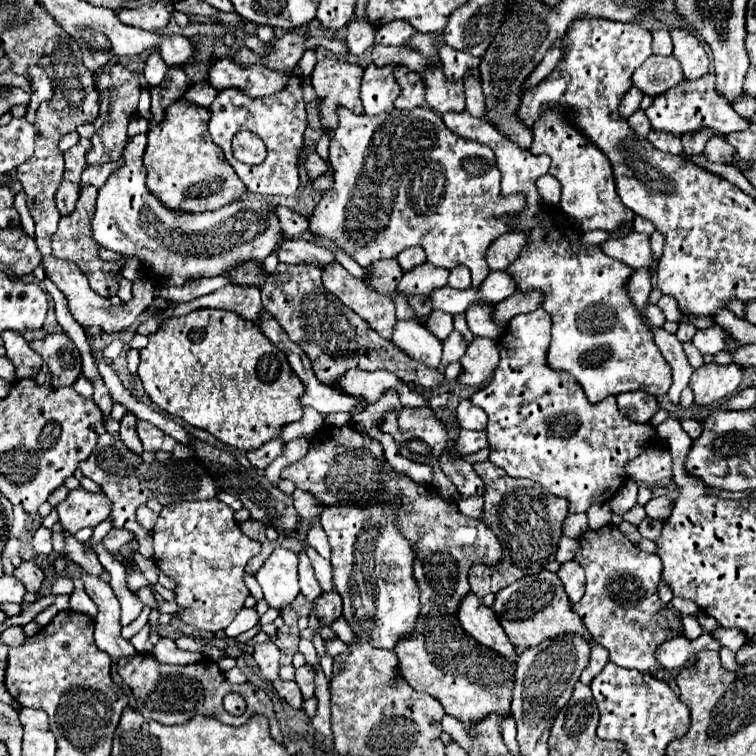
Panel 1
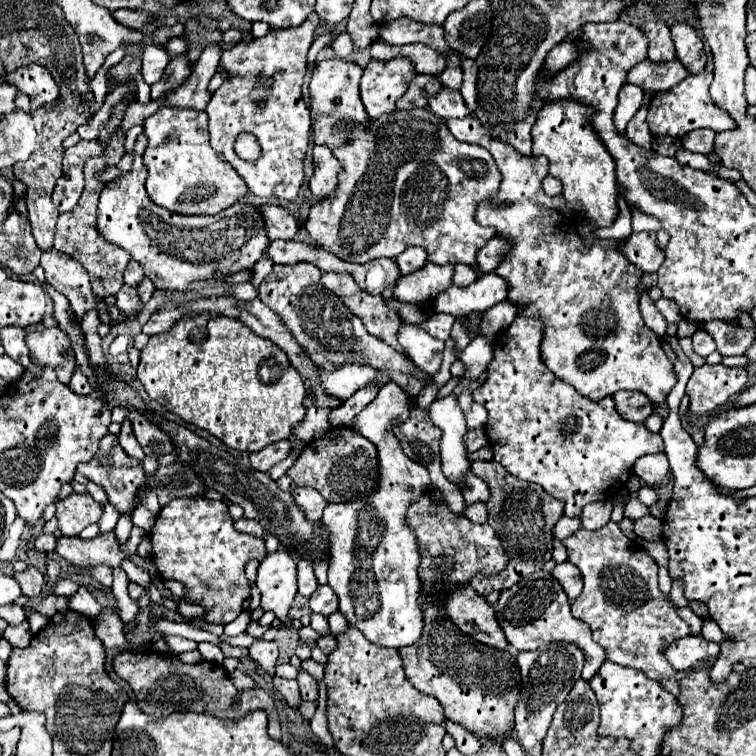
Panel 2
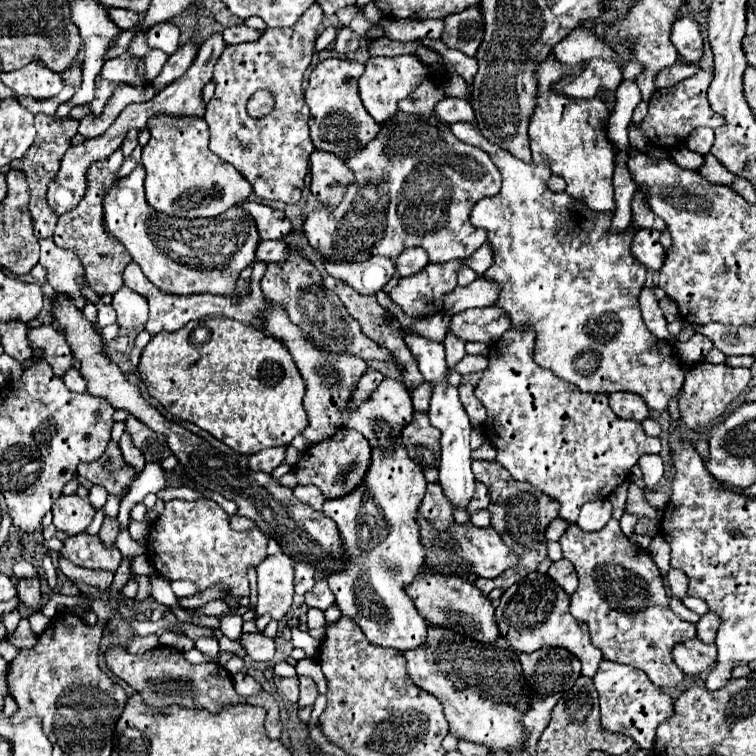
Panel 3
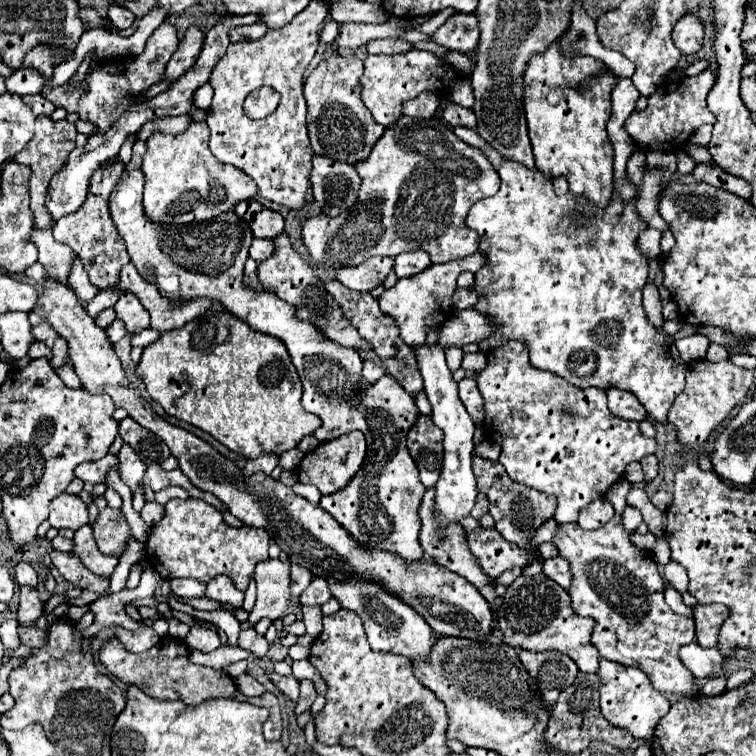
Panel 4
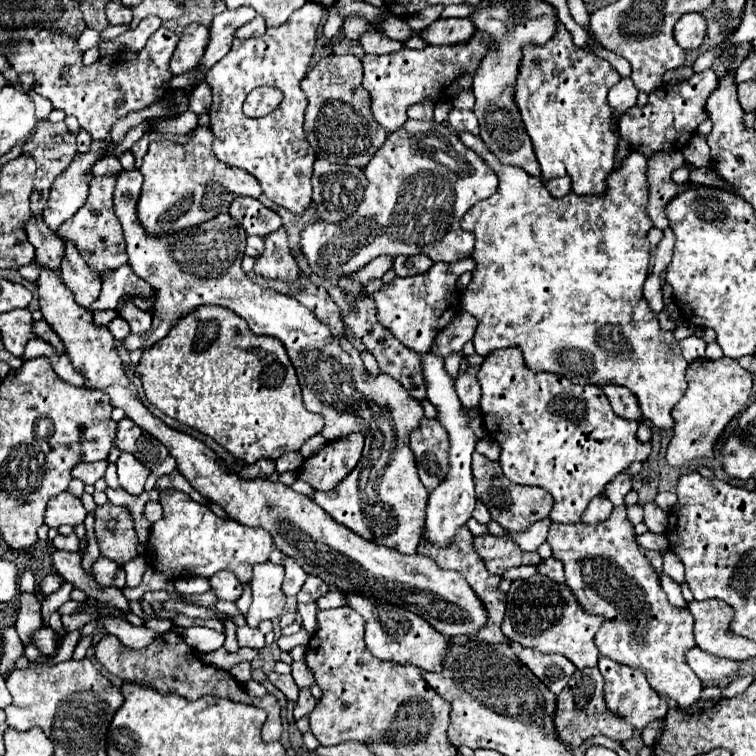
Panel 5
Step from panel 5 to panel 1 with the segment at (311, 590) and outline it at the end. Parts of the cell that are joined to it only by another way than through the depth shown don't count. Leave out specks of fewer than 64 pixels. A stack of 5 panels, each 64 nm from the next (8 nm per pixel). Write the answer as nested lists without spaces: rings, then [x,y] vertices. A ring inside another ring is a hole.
[[[324,592],[318,602],[316,602],[316,610],[320,620],[330,626],[334,620],[338,620],[342,616],[342,598],[338,592]]]

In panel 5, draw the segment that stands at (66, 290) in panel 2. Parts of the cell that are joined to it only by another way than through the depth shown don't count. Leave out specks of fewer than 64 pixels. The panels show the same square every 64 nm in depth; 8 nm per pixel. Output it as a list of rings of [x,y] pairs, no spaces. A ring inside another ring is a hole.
[[[32,218],[26,224],[26,234],[30,244],[36,248],[36,262],[50,270],[60,270],[60,262],[64,258],[62,240],[44,224],[44,220]]]

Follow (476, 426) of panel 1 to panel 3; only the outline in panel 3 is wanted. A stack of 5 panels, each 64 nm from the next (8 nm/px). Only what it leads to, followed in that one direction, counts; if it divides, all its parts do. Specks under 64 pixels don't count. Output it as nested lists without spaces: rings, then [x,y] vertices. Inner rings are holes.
[[[462,384],[462,386],[458,386],[458,390],[460,390],[460,402],[462,402],[466,414],[470,416],[472,428],[480,428],[486,422],[486,408],[480,404],[480,400],[476,400],[474,386]]]

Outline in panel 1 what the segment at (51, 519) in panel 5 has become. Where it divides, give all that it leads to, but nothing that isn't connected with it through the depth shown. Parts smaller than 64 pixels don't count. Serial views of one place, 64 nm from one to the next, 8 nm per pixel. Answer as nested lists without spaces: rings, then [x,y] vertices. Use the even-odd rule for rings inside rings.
[[[84,488],[70,490],[66,500],[56,506],[64,530],[76,534],[80,528],[96,528],[112,512],[110,500],[102,492],[88,492]]]

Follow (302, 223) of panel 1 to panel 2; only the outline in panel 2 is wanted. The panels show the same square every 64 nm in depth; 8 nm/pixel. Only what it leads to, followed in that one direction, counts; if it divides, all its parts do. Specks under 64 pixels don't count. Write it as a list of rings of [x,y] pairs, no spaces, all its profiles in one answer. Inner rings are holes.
[[[264,206],[262,216],[266,220],[266,230],[270,240],[294,240],[296,232],[300,230],[300,224],[296,222],[294,214],[290,214],[282,206]]]

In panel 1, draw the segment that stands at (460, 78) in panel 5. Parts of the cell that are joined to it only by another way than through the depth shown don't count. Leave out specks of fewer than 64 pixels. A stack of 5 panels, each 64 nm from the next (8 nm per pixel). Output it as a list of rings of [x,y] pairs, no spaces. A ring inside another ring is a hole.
[[[370,64],[364,68],[362,78],[362,106],[368,116],[376,116],[380,112],[390,112],[394,108],[394,100],[400,94],[400,86],[392,80],[394,66],[376,66]]]

